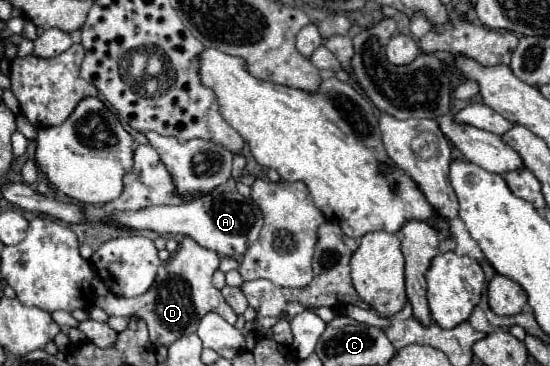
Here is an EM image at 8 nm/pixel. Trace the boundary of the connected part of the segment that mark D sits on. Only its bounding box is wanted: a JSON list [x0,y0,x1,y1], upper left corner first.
[95,236,237,346]

